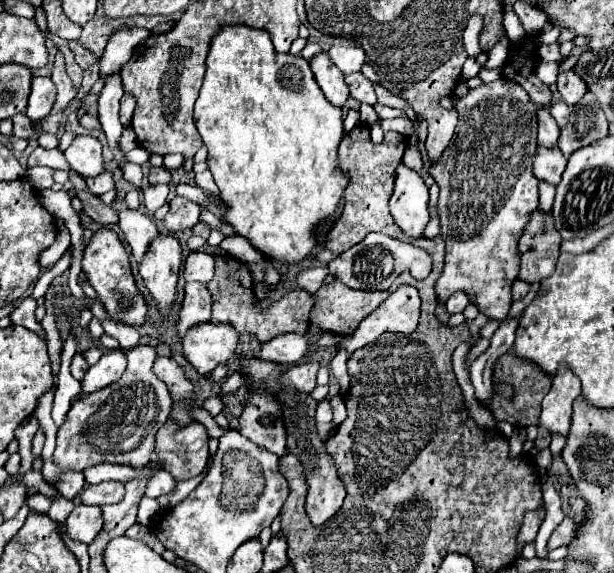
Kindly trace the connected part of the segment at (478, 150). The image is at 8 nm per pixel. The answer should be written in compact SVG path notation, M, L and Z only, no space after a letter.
M507 79L483 83L471 89L467 97L455 97L453 101L453 109L459 113L455 137L443 151L441 159L427 169L441 189L437 211L441 217L441 237L447 245L445 267L435 283L435 295L439 303L445 303L455 291L463 291L487 319L503 321L513 303L511 281L519 275L519 233L523 233L527 217L531 217L539 205L539 181L533 175L533 157L537 151L537 107L521 85Z

